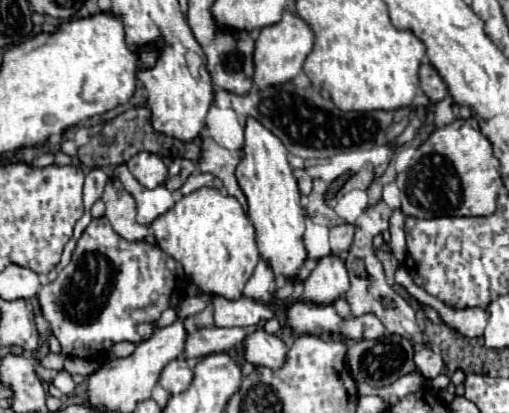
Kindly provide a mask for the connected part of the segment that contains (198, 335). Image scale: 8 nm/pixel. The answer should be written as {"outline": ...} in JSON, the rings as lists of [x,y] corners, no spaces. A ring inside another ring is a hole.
{"outline":[[[266,319],[262,323],[256,323],[254,327],[230,327],[230,329],[220,329],[220,327],[210,327],[210,329],[194,329],[188,339],[186,339],[186,357],[206,357],[210,353],[220,353],[228,351],[236,345],[242,345],[242,341],[258,331],[264,329]]]}

